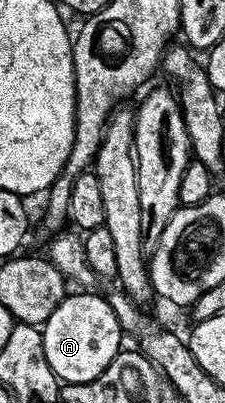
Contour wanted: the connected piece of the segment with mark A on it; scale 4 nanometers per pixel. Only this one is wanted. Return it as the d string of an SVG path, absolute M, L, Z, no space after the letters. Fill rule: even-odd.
M97 291L70 292L55 311L51 311L51 319L47 319L41 334L43 335L43 351L47 351L47 363L51 363L51 371L55 371L58 382L66 385L82 385L91 383L117 358L123 348L123 334L119 327L119 319L115 319L115 311L111 311L111 303Z

